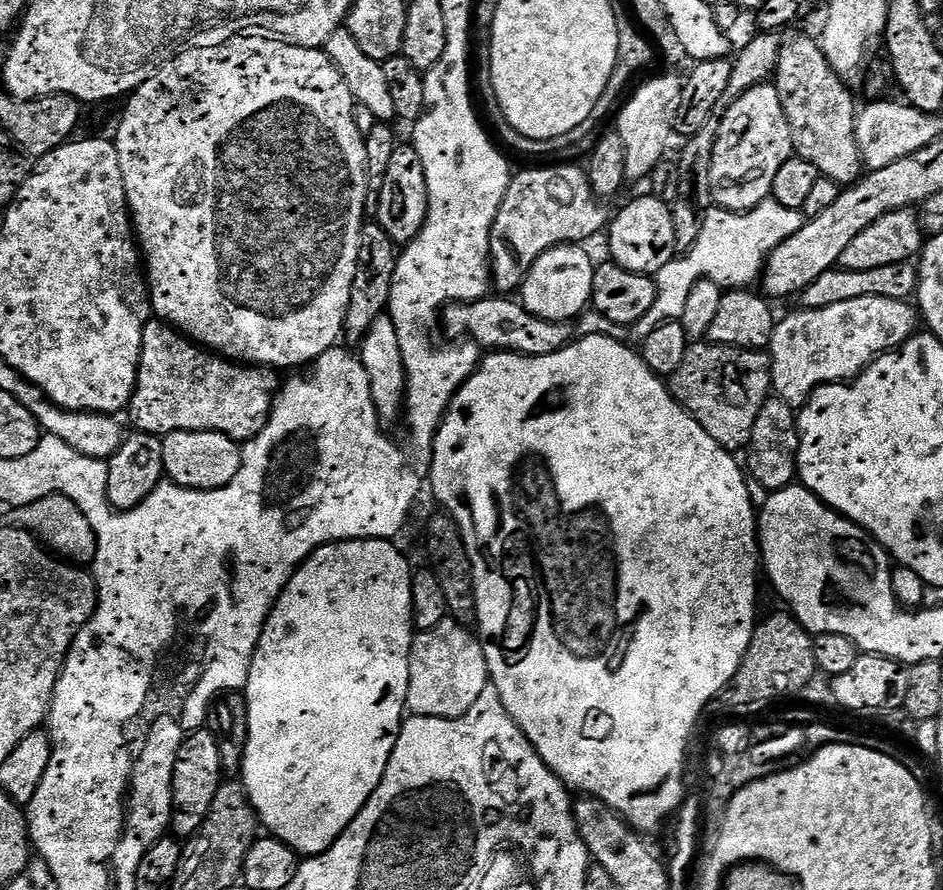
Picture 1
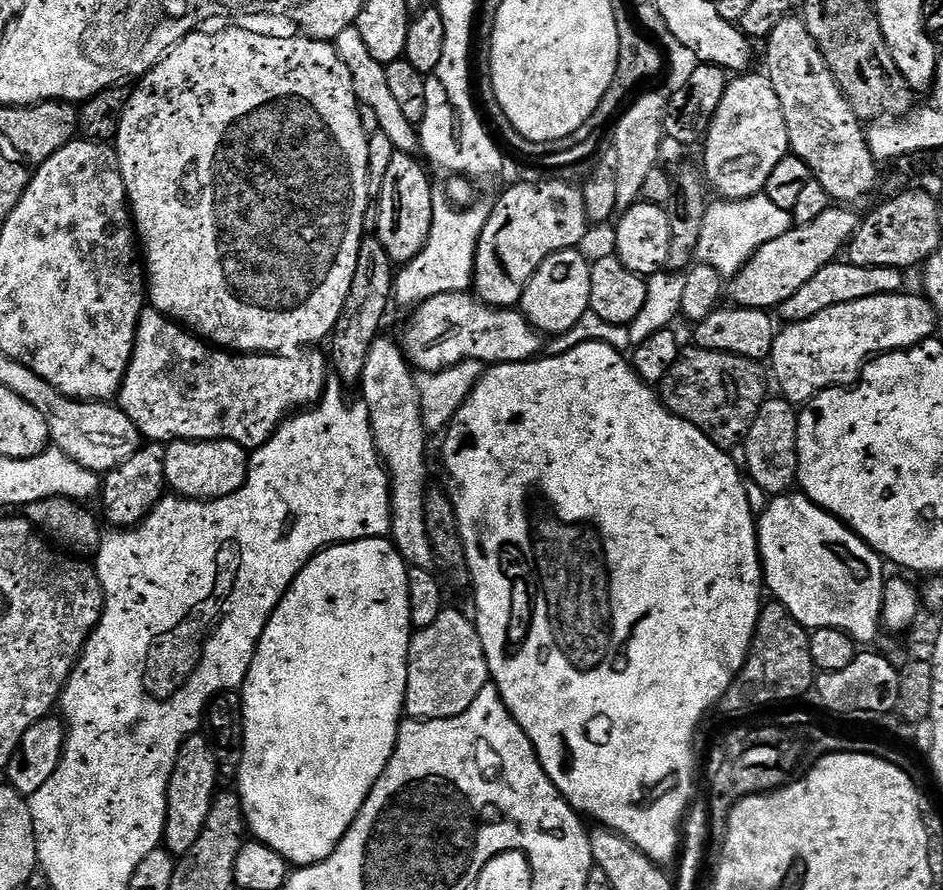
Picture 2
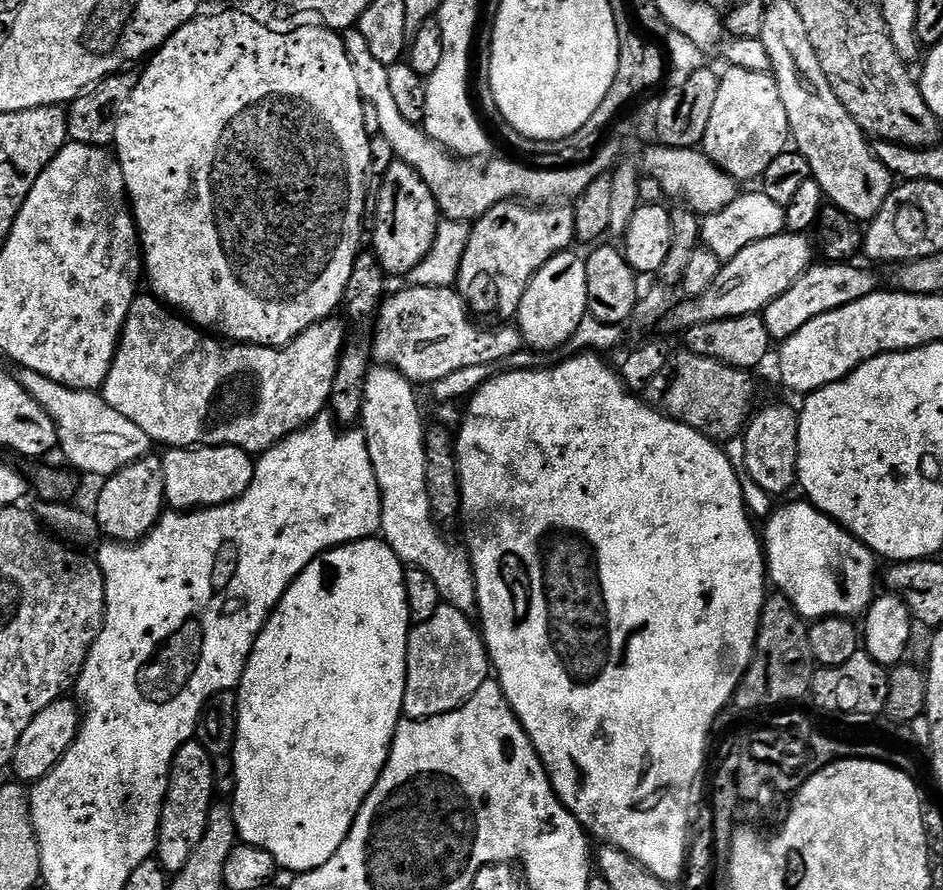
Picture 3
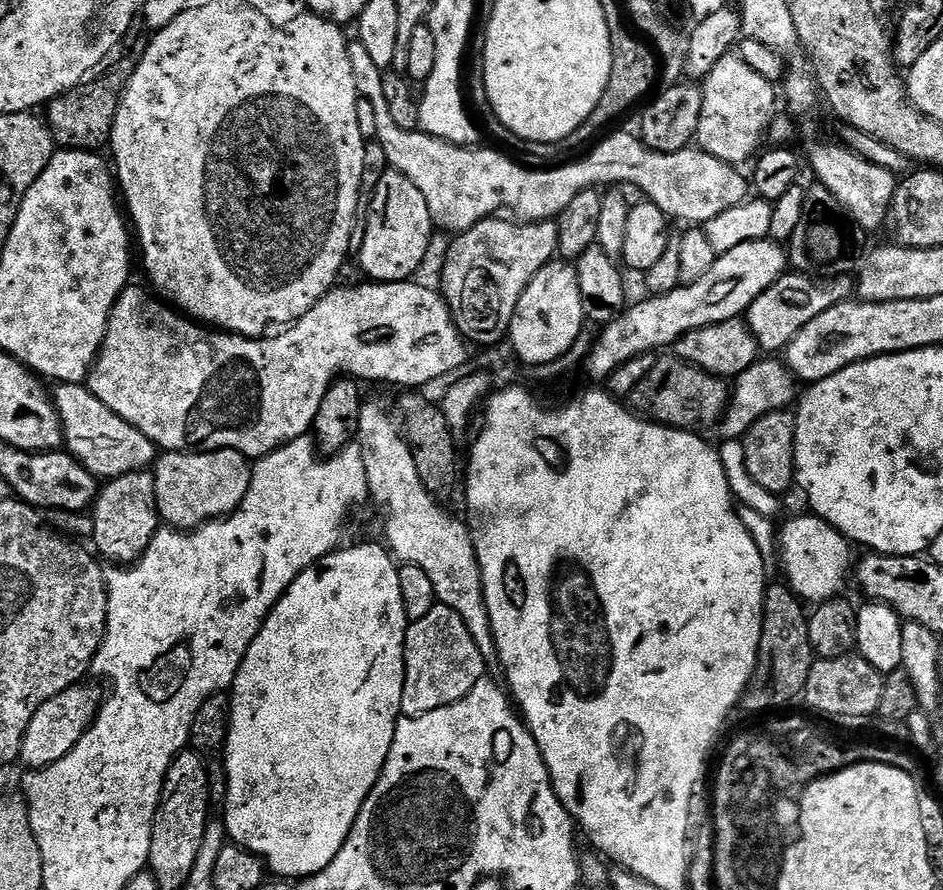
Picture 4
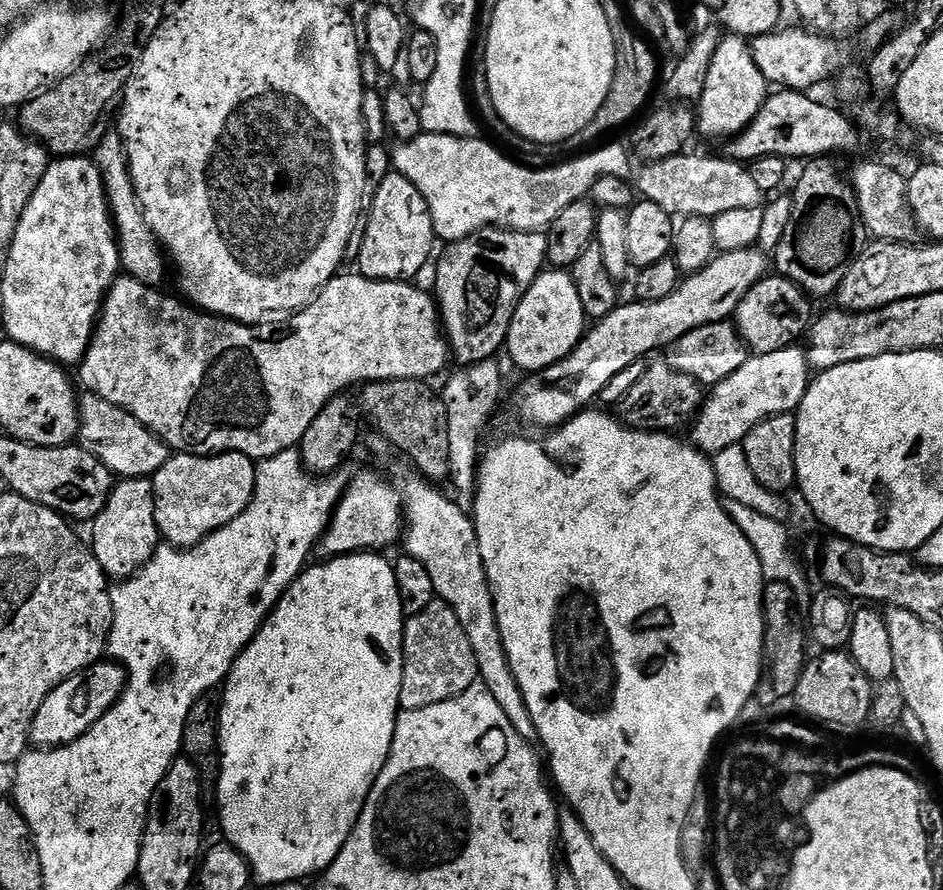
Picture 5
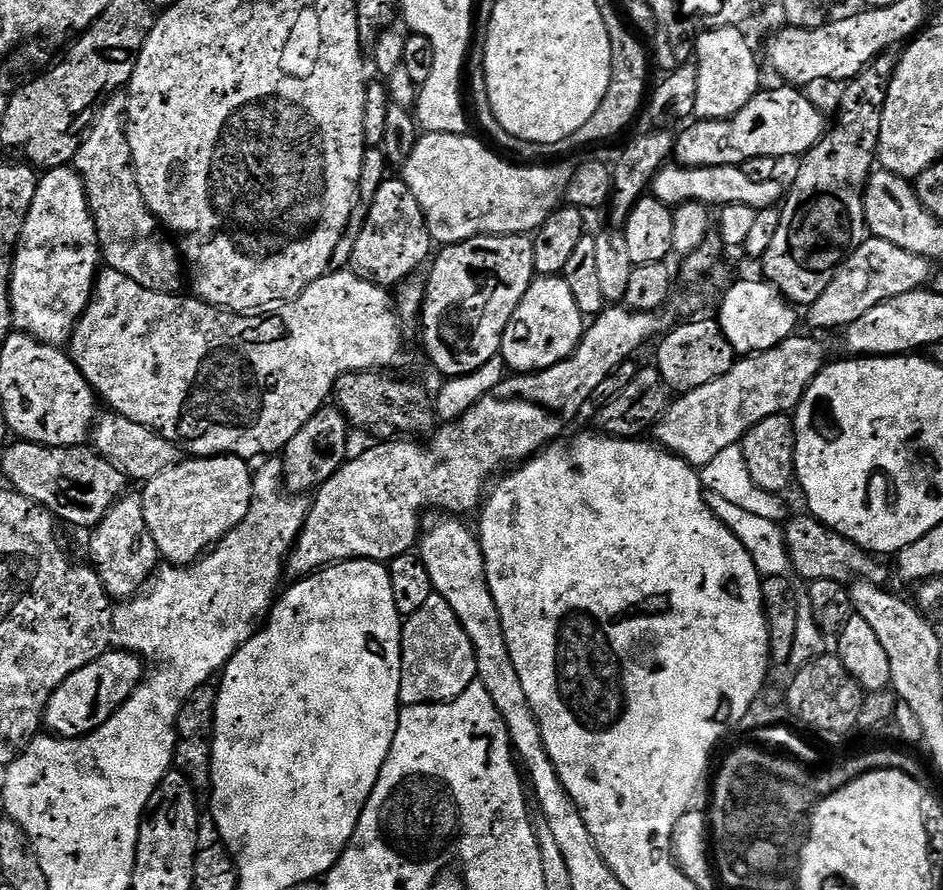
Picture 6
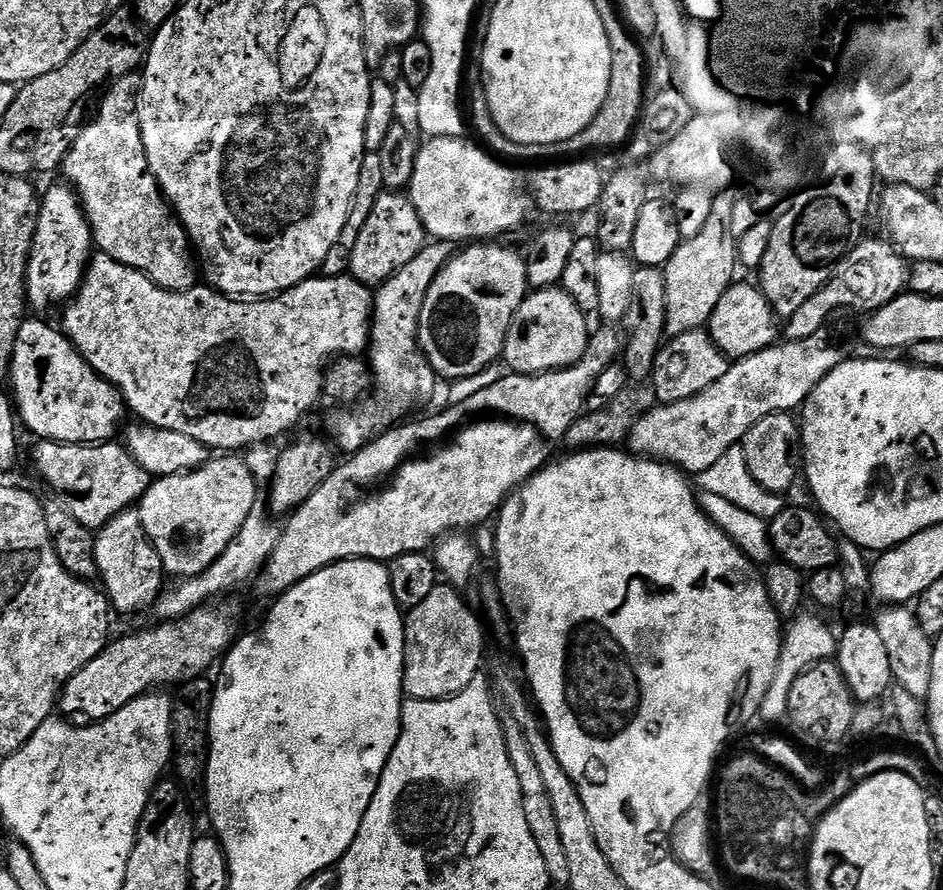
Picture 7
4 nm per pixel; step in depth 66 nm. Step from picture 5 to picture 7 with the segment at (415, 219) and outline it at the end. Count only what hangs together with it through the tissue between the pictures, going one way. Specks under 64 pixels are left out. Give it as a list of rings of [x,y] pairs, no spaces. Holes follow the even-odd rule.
[[[385,190],[381,192],[378,202],[374,202],[374,210],[370,210],[370,218],[366,218],[366,226],[362,226],[354,242],[348,272],[359,284],[379,286],[402,270],[406,262],[414,262],[425,243],[424,223],[422,218],[418,218],[418,210],[414,210],[411,199],[404,192]]]

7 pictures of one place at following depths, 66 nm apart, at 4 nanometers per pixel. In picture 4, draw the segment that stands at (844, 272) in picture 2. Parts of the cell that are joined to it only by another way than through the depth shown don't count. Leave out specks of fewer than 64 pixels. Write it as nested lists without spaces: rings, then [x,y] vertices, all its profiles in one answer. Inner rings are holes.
[[[785,274],[748,307],[746,323],[765,353],[780,354],[787,349],[798,330],[802,330],[802,326],[814,322],[818,314],[830,310],[834,305],[851,301],[853,296],[854,280],[851,275],[834,276],[827,282],[821,282],[811,276]]]

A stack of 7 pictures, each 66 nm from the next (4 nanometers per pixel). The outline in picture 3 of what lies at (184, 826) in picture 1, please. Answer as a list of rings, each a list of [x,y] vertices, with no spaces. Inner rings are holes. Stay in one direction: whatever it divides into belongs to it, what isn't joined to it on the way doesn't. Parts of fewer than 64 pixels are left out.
[[[193,738],[176,751],[172,772],[168,775],[168,793],[160,811],[160,833],[156,836],[155,859],[160,861],[165,873],[175,874],[190,862],[194,846],[206,834],[206,822],[214,803],[216,774],[212,755]]]

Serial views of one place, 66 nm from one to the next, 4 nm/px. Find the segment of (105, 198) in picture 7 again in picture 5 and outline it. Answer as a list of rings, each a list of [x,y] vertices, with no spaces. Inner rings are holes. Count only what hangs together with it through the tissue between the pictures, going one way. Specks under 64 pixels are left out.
[[[109,131],[108,135],[102,138],[102,142],[98,147],[96,147],[95,150],[94,162],[100,167],[100,173],[102,174],[102,178],[104,179],[104,193],[108,196],[108,211],[112,213],[112,223],[116,225],[116,239],[120,241],[120,262],[123,271],[127,273],[127,275],[133,276],[135,280],[141,280],[143,284],[149,286],[160,286],[160,283],[162,283],[164,280],[164,260],[166,264],[166,256],[161,249],[160,241],[156,239],[155,234],[152,233],[152,231],[150,230],[150,226],[146,222],[144,211],[142,211],[140,208],[140,203],[138,202],[138,198],[136,197],[136,191],[134,190],[134,186],[132,185],[132,175],[128,172],[128,156],[124,152],[124,141],[120,139],[119,131]]]

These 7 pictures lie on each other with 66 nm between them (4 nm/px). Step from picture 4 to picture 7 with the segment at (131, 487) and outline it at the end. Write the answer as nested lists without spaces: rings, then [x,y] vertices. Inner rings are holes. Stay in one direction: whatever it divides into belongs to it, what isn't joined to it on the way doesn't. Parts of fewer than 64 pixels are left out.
[[[129,510],[116,515],[95,533],[94,539],[98,580],[108,597],[109,605],[128,616],[144,612],[148,607],[149,611],[165,591],[166,573],[162,560],[142,530],[139,513]]]

